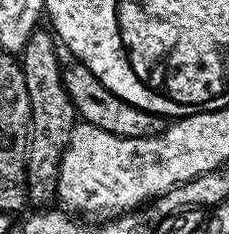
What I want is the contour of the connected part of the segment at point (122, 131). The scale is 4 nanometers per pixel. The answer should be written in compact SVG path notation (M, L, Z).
M58 44L56 51L61 67L61 82L65 85L65 91L73 101L73 108L84 124L94 125L111 135L120 137L156 137L165 132L166 118L156 113L143 111L123 99L119 99L119 95L107 91L107 87L103 87L103 83L99 83L99 79L95 79L95 75L90 69L67 46Z

